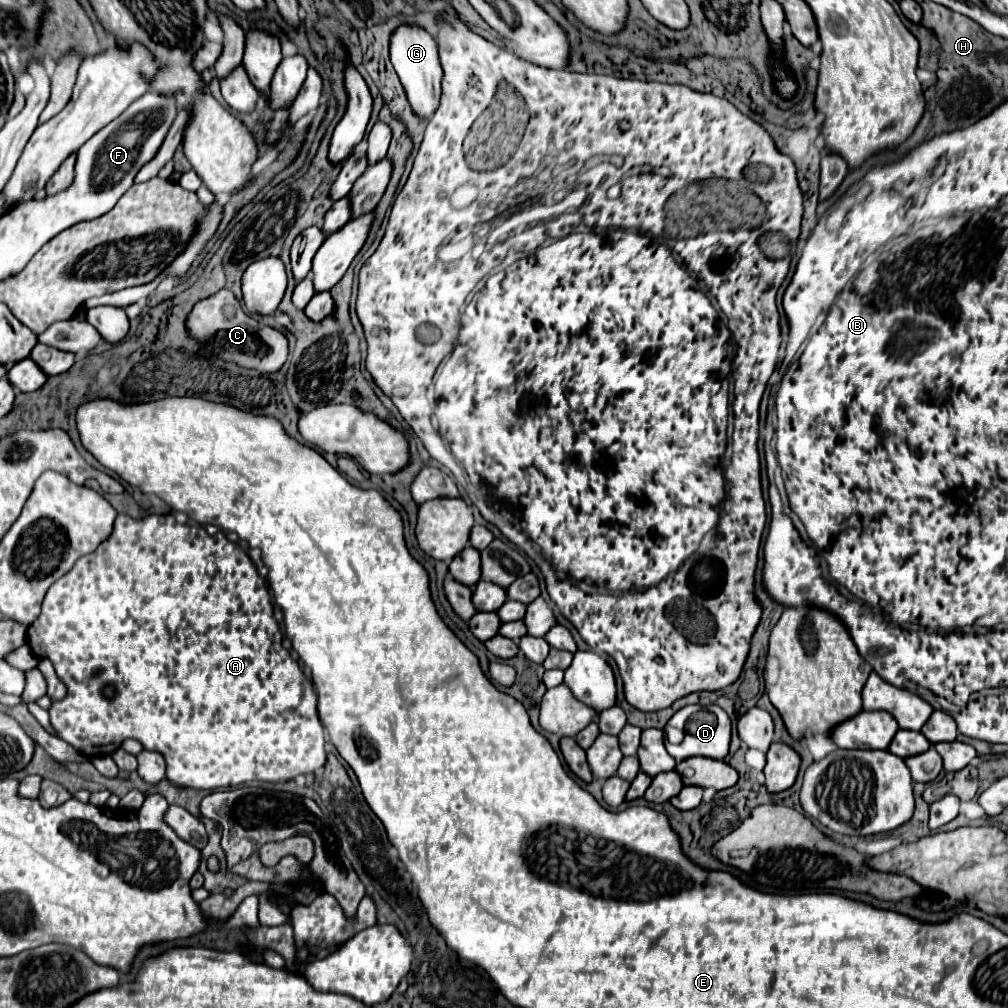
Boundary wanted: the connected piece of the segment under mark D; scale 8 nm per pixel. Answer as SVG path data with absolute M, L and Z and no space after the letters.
M687 705L679 709L669 723L671 727L681 727L685 731L685 741L681 745L667 743L667 753L679 763L687 757L709 757L709 759L725 759L729 753L729 741L731 741L731 717L719 707L719 705Z

